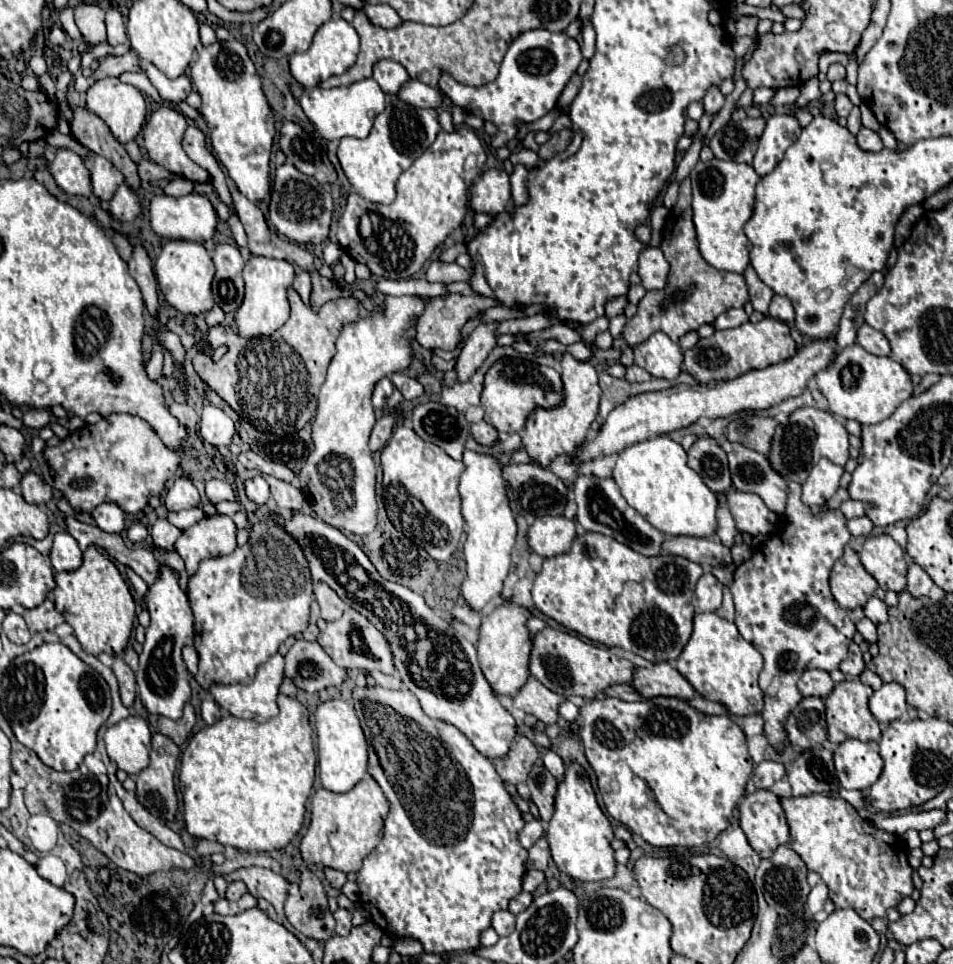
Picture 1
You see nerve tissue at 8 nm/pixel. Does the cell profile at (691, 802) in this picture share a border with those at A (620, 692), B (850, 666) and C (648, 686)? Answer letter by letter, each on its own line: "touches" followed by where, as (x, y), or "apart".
A: touches (625, 699)
B: apart
C: touches (668, 696)

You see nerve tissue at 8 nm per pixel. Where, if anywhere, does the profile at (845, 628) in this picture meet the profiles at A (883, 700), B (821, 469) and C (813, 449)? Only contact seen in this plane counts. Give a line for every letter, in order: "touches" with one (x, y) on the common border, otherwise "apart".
A: apart
B: touches (802, 500)
C: touches (795, 483)

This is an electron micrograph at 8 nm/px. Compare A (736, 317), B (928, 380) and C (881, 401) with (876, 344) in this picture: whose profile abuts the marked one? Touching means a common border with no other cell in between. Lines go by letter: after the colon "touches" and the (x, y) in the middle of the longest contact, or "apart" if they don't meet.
A: apart
B: apart
C: touches (870, 352)

